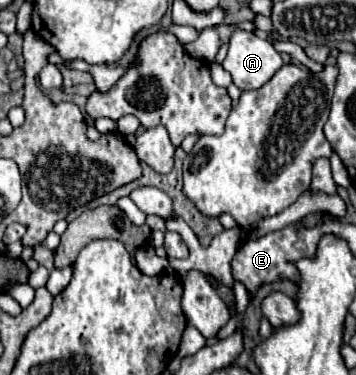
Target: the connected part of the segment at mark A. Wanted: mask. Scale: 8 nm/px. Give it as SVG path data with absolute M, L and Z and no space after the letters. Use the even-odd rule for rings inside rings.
M236 30L228 44L224 70L240 90L256 90L264 86L282 66L282 56L276 48L252 32Z

